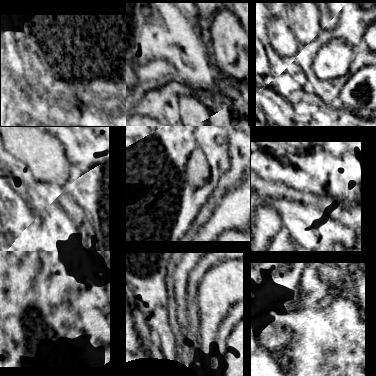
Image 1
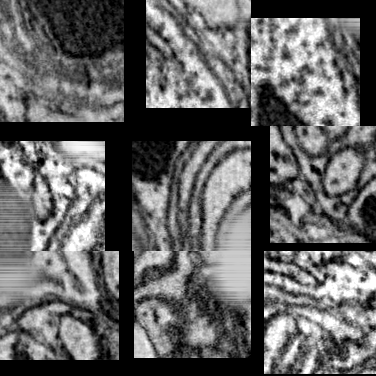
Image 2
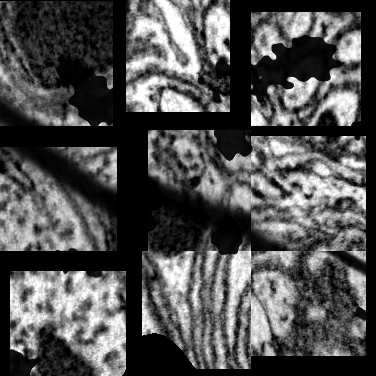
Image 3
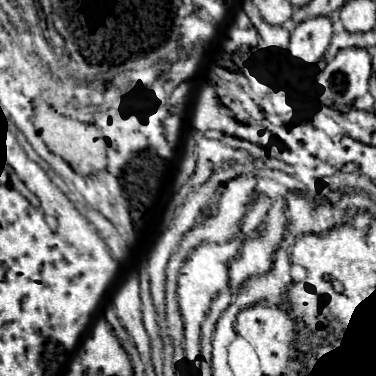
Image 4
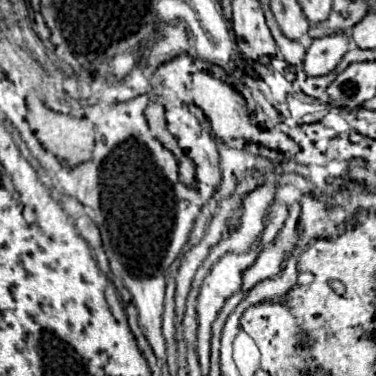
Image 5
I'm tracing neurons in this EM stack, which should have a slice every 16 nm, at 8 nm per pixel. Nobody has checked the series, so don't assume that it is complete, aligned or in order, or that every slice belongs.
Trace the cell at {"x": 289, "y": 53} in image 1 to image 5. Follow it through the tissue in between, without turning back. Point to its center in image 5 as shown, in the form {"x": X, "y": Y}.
{"x": 292, "y": 24}

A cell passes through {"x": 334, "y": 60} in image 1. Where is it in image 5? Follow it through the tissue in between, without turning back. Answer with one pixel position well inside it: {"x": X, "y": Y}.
{"x": 323, "y": 57}

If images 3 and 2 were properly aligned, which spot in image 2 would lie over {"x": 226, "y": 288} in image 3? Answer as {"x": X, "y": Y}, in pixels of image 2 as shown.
{"x": 203, "y": 215}

